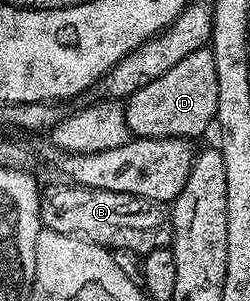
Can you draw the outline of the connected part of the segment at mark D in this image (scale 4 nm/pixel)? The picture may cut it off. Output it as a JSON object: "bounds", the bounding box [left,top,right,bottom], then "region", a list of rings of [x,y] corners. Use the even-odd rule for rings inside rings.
{"bounds":[123,46,218,140],"region":[[[205,46],[186,54],[178,66],[170,66],[162,78],[146,82],[142,90],[127,97],[123,105],[129,133],[146,140],[182,136],[197,138],[208,127],[213,127],[218,110],[218,70],[211,47]]]}

